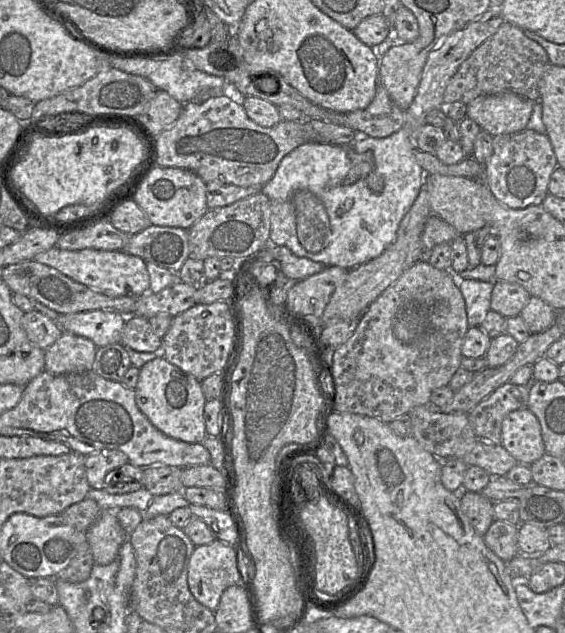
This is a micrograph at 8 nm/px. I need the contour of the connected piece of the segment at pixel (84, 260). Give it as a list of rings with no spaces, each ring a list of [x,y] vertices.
[[[53,247],[37,254],[34,261],[53,267],[76,282],[111,297],[141,297],[149,292],[150,278],[146,263],[138,256],[124,251],[83,249],[77,251]]]

